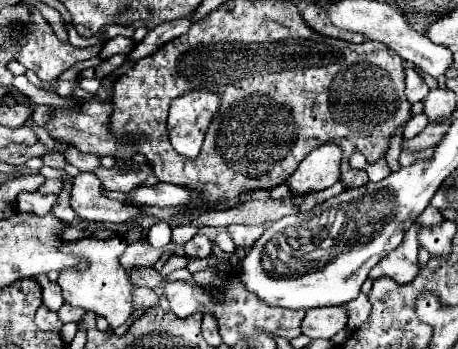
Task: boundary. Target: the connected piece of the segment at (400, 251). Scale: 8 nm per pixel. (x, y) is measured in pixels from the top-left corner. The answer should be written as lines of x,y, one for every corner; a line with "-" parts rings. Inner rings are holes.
414,224
412,230
408,230
408,234
404,236
404,242
392,252
386,254
372,270
370,270
370,278
382,278
388,276
398,284
408,284
416,278
420,267
418,262
419,243
417,240
418,230
422,226

